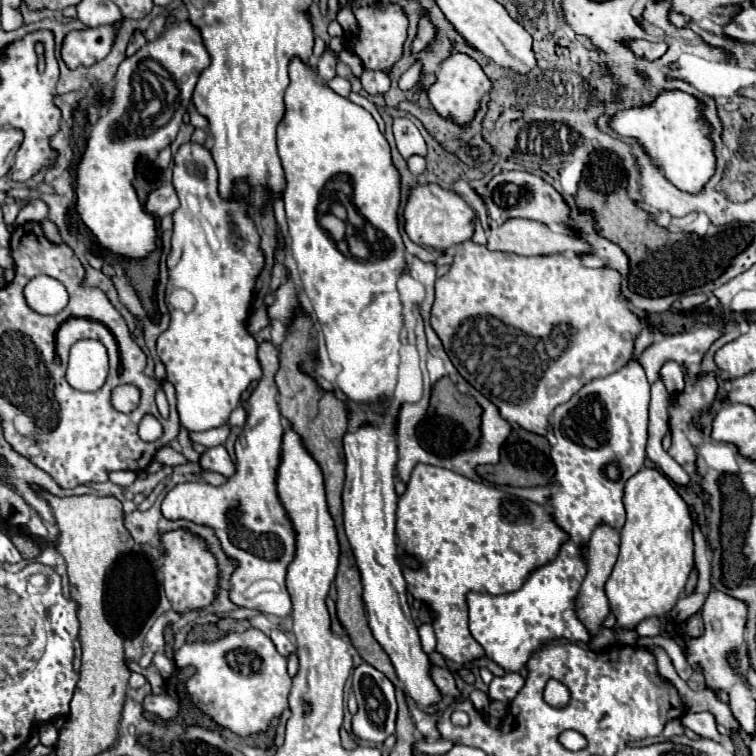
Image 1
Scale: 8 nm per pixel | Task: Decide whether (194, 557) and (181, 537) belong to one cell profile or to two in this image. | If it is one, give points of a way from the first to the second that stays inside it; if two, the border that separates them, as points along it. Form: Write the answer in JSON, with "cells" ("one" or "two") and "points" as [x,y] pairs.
{"cells":"one","points":[[178,551]]}

